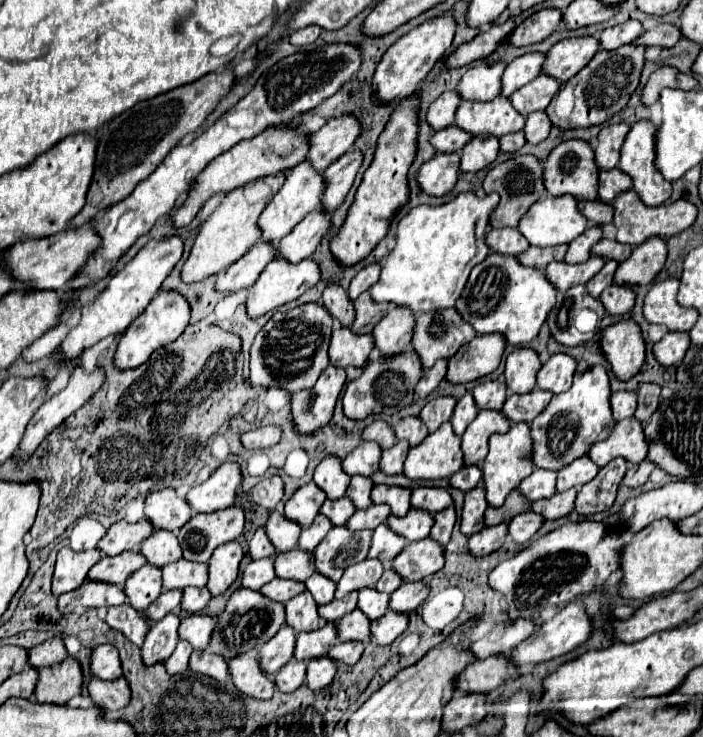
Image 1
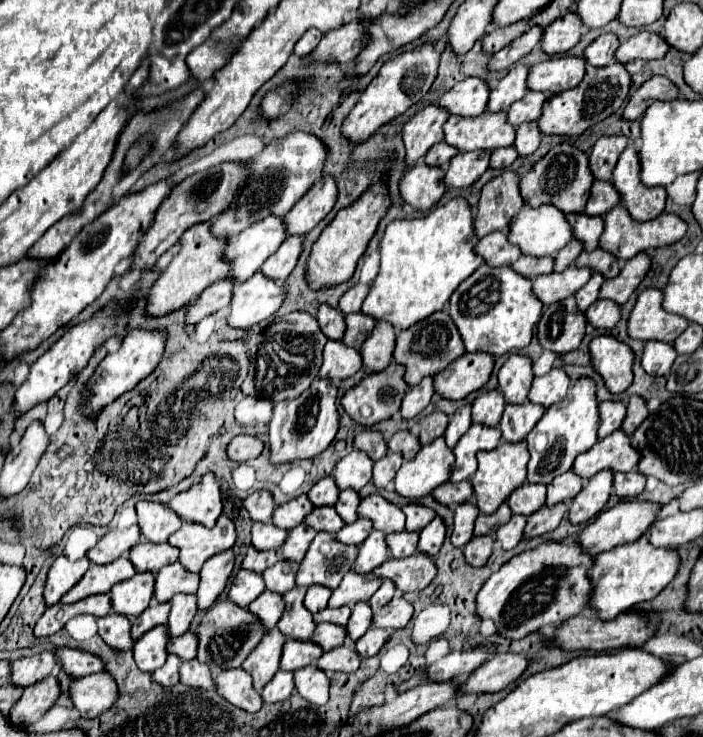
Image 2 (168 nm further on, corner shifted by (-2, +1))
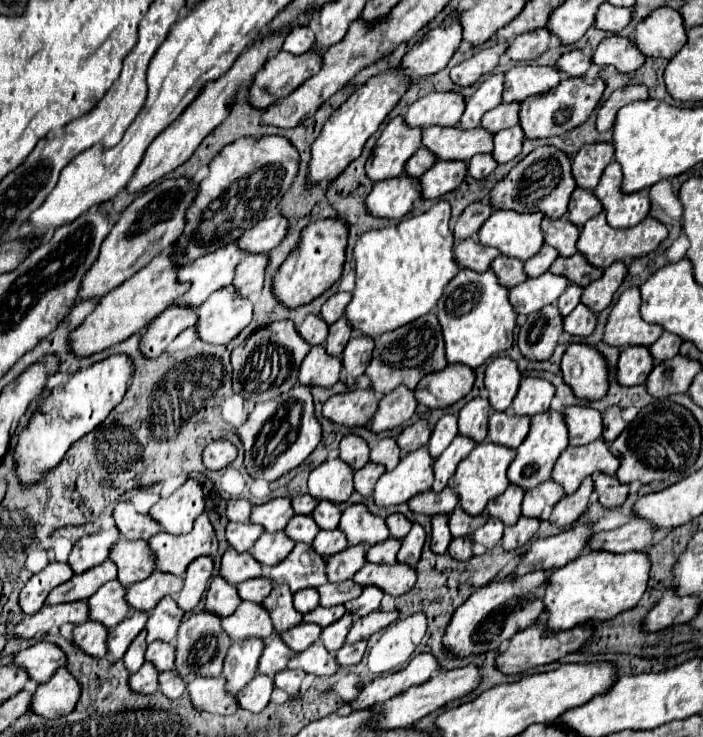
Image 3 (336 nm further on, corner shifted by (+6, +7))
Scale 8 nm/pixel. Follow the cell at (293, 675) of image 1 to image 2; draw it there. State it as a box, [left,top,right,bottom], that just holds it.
[260,670,294,704]

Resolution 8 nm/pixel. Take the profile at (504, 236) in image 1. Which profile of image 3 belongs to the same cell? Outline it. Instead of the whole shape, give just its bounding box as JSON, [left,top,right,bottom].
[454,238,500,272]

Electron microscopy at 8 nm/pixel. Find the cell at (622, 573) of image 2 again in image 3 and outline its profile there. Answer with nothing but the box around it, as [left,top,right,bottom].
[546,550,650,630]

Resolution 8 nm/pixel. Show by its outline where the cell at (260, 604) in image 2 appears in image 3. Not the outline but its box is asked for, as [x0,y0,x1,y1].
[222,600,272,640]

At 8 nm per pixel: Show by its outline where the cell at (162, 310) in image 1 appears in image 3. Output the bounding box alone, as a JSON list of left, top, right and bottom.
[16,354,134,484]

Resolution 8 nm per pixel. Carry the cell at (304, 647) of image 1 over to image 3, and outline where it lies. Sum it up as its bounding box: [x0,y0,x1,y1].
[258,634,296,676]

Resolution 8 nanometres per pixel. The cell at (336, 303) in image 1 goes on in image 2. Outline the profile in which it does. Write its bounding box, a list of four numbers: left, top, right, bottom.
[316,304,346,340]

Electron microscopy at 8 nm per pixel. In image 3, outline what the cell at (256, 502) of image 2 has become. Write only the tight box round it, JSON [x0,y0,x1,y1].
[228,498,254,522]

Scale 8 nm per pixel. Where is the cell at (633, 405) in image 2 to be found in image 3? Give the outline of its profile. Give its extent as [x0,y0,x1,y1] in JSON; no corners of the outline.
[602,406,626,442]

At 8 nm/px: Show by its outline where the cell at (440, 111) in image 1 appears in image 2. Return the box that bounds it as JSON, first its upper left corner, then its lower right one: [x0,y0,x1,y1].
[402,106,448,170]

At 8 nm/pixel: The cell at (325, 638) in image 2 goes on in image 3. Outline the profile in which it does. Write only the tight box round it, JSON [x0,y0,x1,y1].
[280,622,322,652]

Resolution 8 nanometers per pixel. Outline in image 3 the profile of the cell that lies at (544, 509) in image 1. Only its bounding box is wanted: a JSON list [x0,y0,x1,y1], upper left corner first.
[502,516,540,550]

